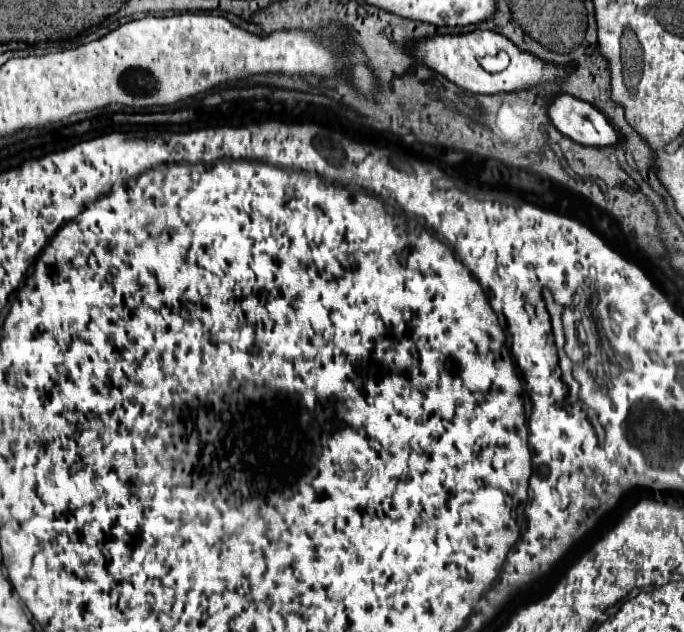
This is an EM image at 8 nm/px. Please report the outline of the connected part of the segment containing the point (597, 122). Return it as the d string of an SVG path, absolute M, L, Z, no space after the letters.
M558 94L546 110L556 130L584 146L610 146L620 142L620 134L608 124L608 118L570 94Z

